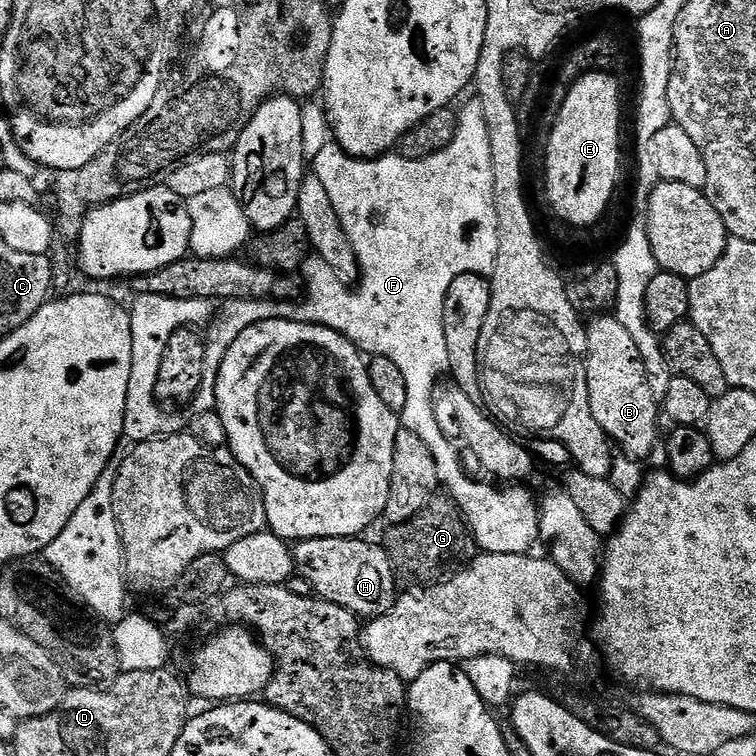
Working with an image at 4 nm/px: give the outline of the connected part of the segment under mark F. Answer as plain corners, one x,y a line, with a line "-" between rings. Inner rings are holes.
478,102
468,104
464,109
459,109
458,115
458,130
454,142
450,142
450,146
446,146
441,152
435,152
433,156
427,156
421,160
407,160
399,154
385,154
377,156
374,160
360,160
357,156
346,154
340,149
340,145
333,142
318,150
311,157
311,171
322,181
322,186
326,186
326,190
330,193
330,202
334,202
334,210
338,214
338,218
342,222
342,230
346,234
346,238
351,242
356,250
356,259
360,261
360,278
357,292
352,292
349,296
344,296
339,300
336,297
336,284
338,285
338,277
334,270
330,270
330,266
323,258
315,254
309,255
308,261
305,262
302,269
302,277
308,283
308,297
301,302
300,308
295,308
295,303
281,302
275,298
270,300
226,300
219,305
220,313
212,320
212,325
208,328
208,336
206,332
206,347
208,349
208,357
206,358
206,370
202,378
202,386
198,390
194,401
194,408
197,413
210,412
216,406
216,379
220,373
220,364
226,358
226,350
230,350
230,346
234,346
234,341
237,340
238,334
242,334
242,330
250,330
250,326
254,326
258,322
266,322
267,320
300,320
303,324
321,324
324,328
334,330
338,334
342,334
347,340
352,343
355,348
359,348
361,353
367,354
369,357
381,356
382,358
390,358
390,362
394,362
398,366
398,370
402,370
403,376
406,377
406,406
400,411
399,418
403,428
410,430
414,434
418,434
418,438
422,438
422,442
426,442
426,446
430,450
430,454
434,454
434,462
438,466
438,478
440,479
440,488
456,503
458,510
464,515
464,521
468,524
468,531
471,539
480,547
481,553
489,552
490,554
528,554
533,551
532,548
538,544
540,540
540,510
538,507
537,497
532,497
528,492
499,492
495,488
497,485
483,484
480,480
475,480
470,473
464,469
464,464
460,461
461,449
455,448
452,445
452,440
446,433
440,429
441,417
438,415
436,406
436,390
441,383
440,372
442,374
448,372
448,355
446,354
446,334
444,333
444,307
446,306
446,294
450,294
450,285
454,283
454,278
458,278
462,274
478,274
479,276
491,277
494,266
498,262
498,242
500,241
500,227
498,226
498,210
496,209
496,195
494,194
494,166
492,165
492,151
490,150
490,130
486,130
486,114
482,110
482,106

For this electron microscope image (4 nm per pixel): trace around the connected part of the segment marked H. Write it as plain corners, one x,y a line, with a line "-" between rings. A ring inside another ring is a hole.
339,536
302,540
292,548
292,557
296,572
314,586
319,599
342,606
357,618
375,618
396,605
398,577
388,549
364,539
368,538

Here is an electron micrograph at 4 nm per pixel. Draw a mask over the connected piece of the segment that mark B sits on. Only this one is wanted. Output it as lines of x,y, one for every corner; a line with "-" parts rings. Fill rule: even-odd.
615,314
593,316
587,321
588,330
588,389
590,390
590,410
594,414
594,422
602,426
602,430
613,445
620,444
623,455
633,458
645,458
656,448
656,439
660,436
660,420
662,408
658,403
658,393
650,386
650,378
646,374
646,366
642,354
638,354
638,345
630,338
630,330
618,322

